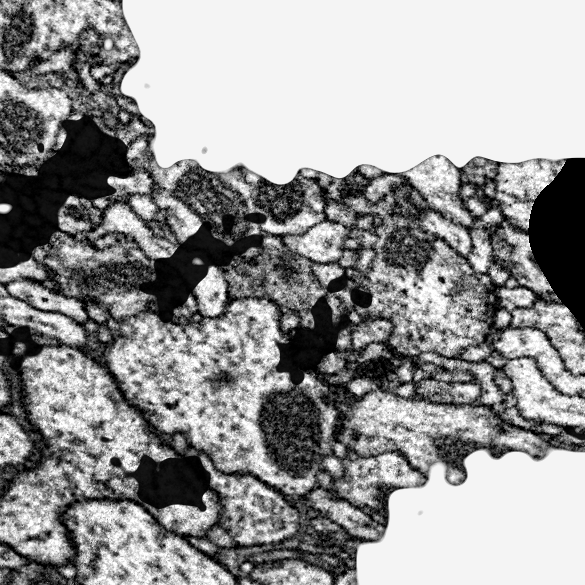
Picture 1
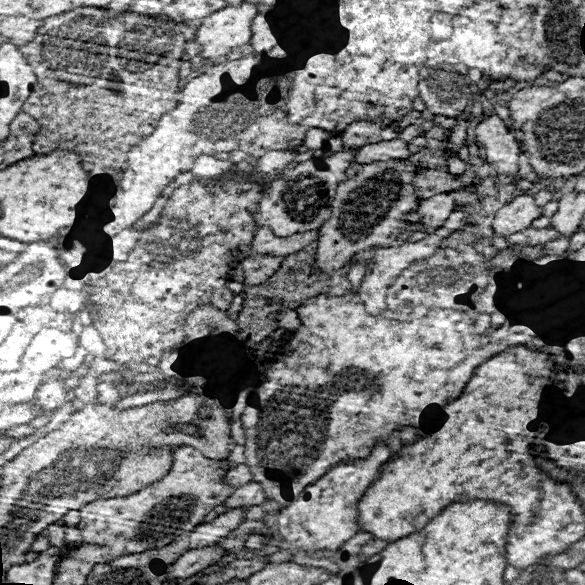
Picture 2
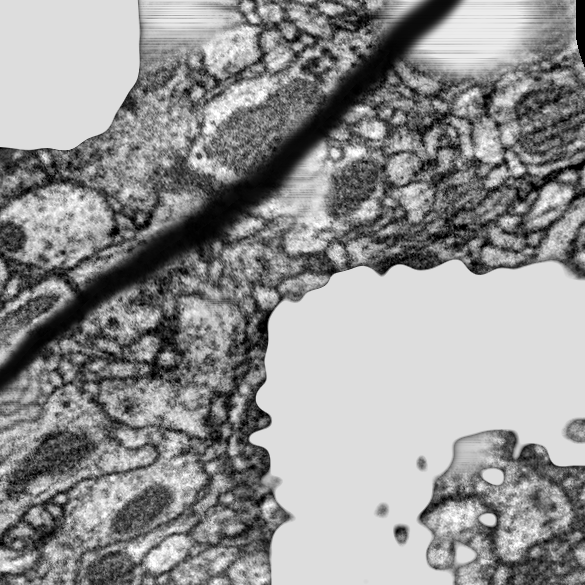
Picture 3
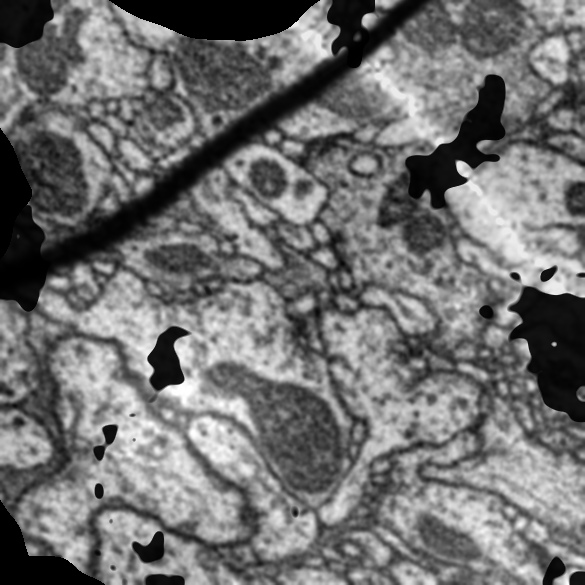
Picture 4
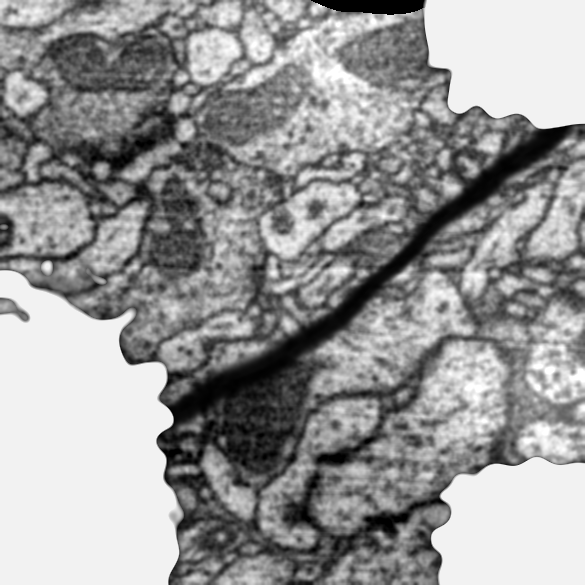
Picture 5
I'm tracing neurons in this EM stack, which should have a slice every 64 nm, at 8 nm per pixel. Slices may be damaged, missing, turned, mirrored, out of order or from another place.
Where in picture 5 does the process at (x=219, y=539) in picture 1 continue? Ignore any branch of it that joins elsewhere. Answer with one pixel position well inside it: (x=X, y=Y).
(x=326, y=545)

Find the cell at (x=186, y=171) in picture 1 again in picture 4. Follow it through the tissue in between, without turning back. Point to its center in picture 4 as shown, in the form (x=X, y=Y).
(x=210, y=194)

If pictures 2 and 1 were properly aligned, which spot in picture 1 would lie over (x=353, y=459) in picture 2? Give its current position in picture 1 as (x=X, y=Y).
(x=231, y=459)

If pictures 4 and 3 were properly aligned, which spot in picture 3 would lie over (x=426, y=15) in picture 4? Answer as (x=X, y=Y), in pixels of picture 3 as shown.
(x=148, y=60)

